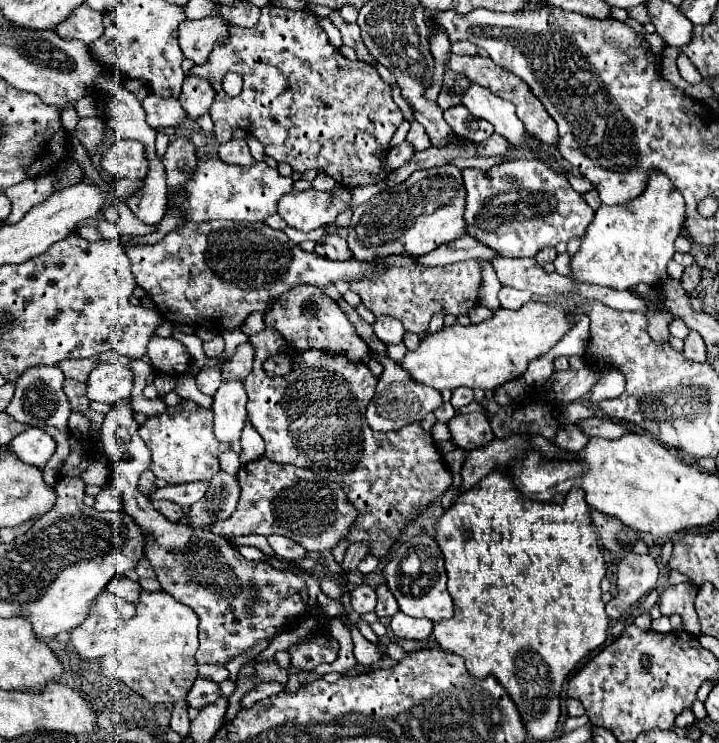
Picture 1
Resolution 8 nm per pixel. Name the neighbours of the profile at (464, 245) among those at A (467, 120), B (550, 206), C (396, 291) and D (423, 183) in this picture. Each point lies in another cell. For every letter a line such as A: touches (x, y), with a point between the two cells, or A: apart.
A: apart
B: touches (483, 243)
C: touches (442, 265)
D: touches (439, 245)

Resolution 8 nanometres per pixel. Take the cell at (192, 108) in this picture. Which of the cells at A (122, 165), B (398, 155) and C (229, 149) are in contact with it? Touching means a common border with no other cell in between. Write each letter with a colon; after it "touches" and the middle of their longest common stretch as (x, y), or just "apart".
A: apart
B: apart
C: apart

